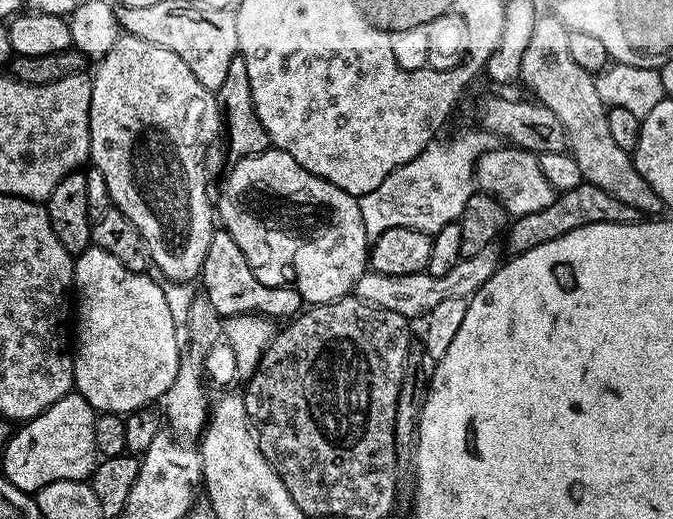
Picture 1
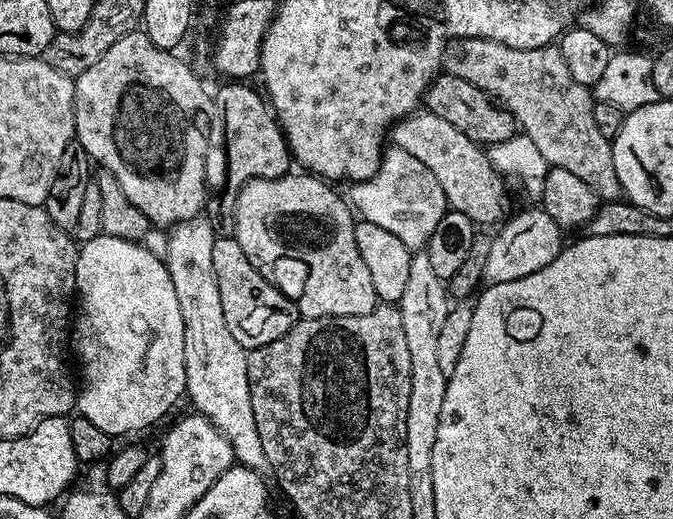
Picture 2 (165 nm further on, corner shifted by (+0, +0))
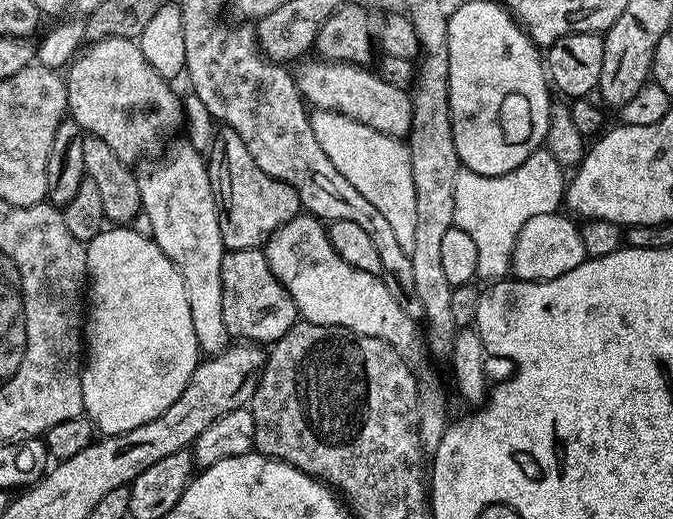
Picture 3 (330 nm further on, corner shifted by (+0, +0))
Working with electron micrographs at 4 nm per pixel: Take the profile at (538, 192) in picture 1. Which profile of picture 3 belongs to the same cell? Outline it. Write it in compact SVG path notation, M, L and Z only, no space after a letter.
M305 59L294 72L300 95L313 109L349 116L371 128L387 130L397 138L407 137L408 127L412 125L412 100L405 89L386 82L373 69L371 72L359 68L356 62L315 59Z

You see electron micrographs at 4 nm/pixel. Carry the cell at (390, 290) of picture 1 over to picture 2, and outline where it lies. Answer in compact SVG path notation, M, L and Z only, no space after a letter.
M539 206L528 208L525 212L509 215L499 225L498 231L492 236L490 254L486 254L486 270L484 284L501 284L514 282L514 278L526 278L526 274L534 274L534 270L542 270L542 266L550 266L554 258L558 258L562 247L562 230L550 214L546 214Z

